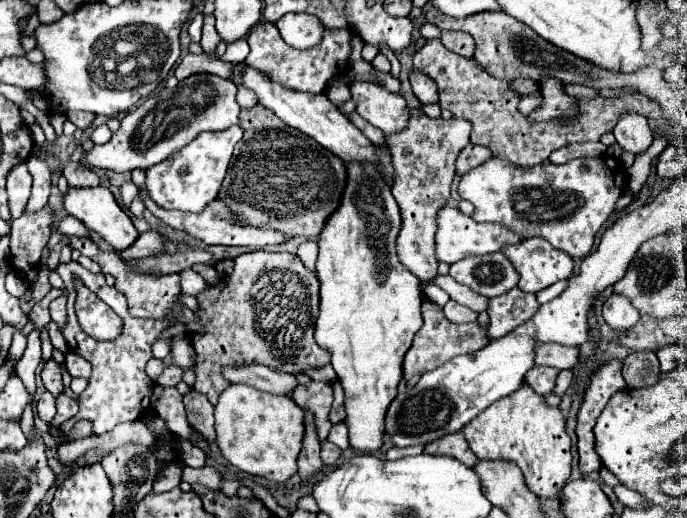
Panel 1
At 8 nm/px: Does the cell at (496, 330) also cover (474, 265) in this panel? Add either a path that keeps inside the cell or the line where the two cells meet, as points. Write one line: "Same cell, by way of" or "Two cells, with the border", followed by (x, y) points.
Two cells, with the border (490, 299), (495, 298), (495, 296), (500, 296), (502, 293), (510, 292), (513, 288), (518, 287)

